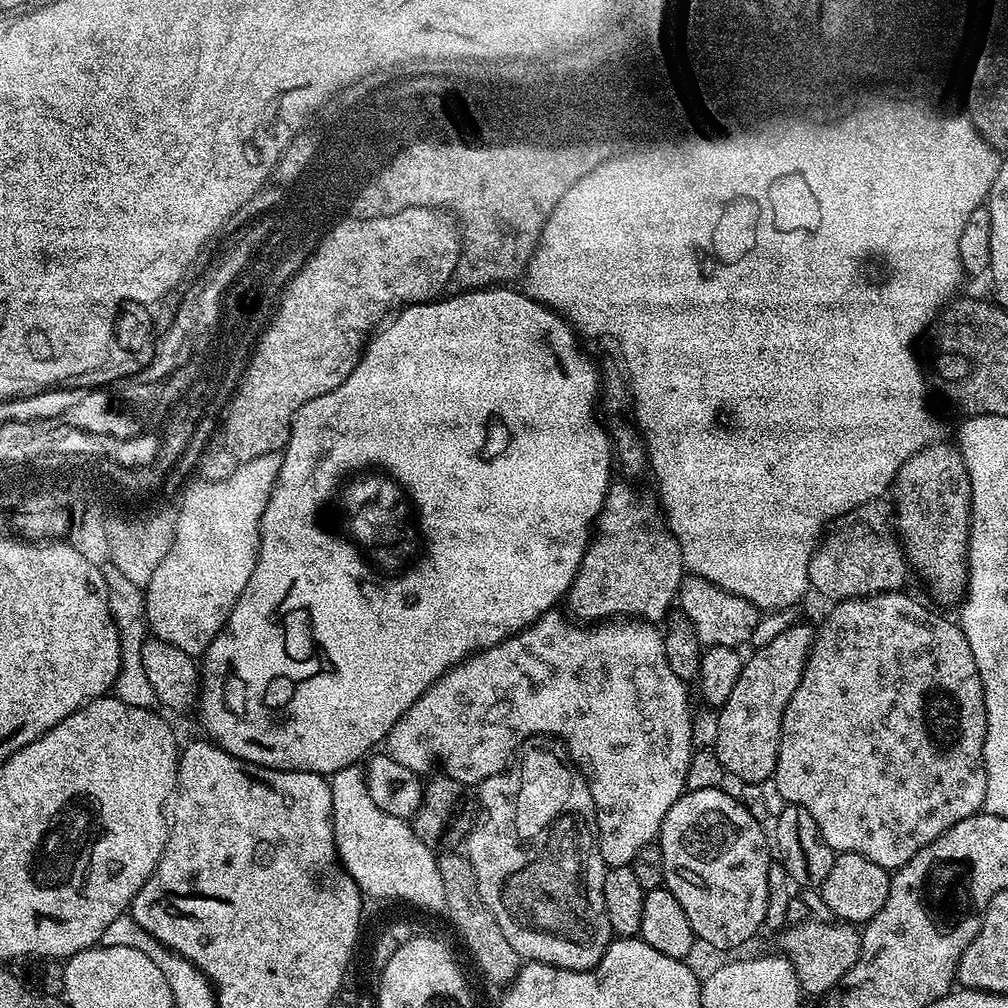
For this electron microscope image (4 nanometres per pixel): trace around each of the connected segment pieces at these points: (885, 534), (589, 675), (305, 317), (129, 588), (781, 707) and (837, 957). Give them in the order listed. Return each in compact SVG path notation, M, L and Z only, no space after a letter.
M887 499L871 500L828 525L821 541L816 545L816 553L810 558L808 582L813 593L825 596L831 602L853 600L859 596L877 596L883 592L898 592L905 587L910 577L910 565L896 534L894 508Z
M549 610L542 613L527 628L515 632L513 636L494 646L475 652L473 656L467 656L460 664L453 666L449 672L439 676L425 690L422 698L418 698L418 702L414 702L414 706L410 706L410 710L406 710L406 714L402 714L398 718L398 722L394 722L394 726L388 731L386 755L394 758L394 762L398 762L398 766L406 766L406 770L414 770L421 774L431 773L433 771L431 768L435 764L440 764L439 771L443 775L454 778L465 786L471 786L471 784L479 786L486 778L509 767L510 761L517 755L521 745L528 742L523 742L523 740L528 740L531 736L557 736L558 739L564 740L565 746L568 747L567 755L570 757L571 763L575 765L588 784L590 794L596 803L596 831L604 863L608 868L622 868L631 865L638 850L642 850L642 846L653 843L659 837L660 827L670 806L674 806L674 802L678 802L678 798L686 791L686 774L690 770L690 758L694 751L692 738L694 704L688 701L689 685L670 670L666 658L664 632L655 623L635 618L613 618L603 622L592 622L584 627L569 619L563 611L561 612L560 610Z
M435 207L403 208L401 212L394 212L389 216L374 216L361 220L359 223L347 224L345 227L336 229L336 232L328 238L324 247L320 248L319 255L315 256L311 264L308 264L308 268L305 268L303 275L300 276L299 280L296 280L296 284L293 284L291 292L288 293L287 303L284 303L283 311L280 312L279 319L276 319L272 332L269 332L267 339L264 340L259 356L256 356L255 364L252 365L252 371L248 372L243 391L240 392L235 407L232 407L230 426L227 429L228 444L232 456L237 461L253 460L262 454L280 452L292 429L292 419L296 417L296 411L302 406L306 406L306 402L310 402L315 396L326 394L330 390L342 386L342 382L346 382L346 378L352 373L354 366L360 360L370 333L381 323L379 320L384 315L387 317L389 314L395 313L401 306L422 304L437 299L445 291L443 288L447 284L449 286L453 283L455 267L458 266L460 256L461 229L455 223L452 225L448 218L450 219L450 216L447 211L437 210Z
M115 564L100 566L100 573L105 579L107 590L107 608L111 617L115 620L115 628L119 634L119 645L122 647L123 662L120 666L119 676L113 688L116 698L126 705L136 709L155 709L157 707L157 695L154 688L147 680L145 670L142 668L140 652L148 639L150 629L148 627L148 615L145 612L145 591L123 574Z
M792 624L770 637L756 656L744 660L738 682L716 717L718 734L714 747L718 762L722 762L729 777L737 776L740 782L758 785L775 777L782 718L790 698L794 698L794 690L798 690L798 682L802 682L813 639L814 628L810 625Z
M809 918L802 924L785 927L779 933L779 951L788 958L798 974L798 982L805 993L823 997L832 991L836 984L854 966L860 956L860 932L853 925L843 922L823 924Z

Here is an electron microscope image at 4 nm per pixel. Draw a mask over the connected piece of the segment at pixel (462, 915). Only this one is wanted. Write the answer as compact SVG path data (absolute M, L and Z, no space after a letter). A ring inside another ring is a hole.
M445 851L439 857L439 868L443 881L443 891L446 893L444 912L452 923L452 928L464 939L470 955L476 959L480 972L492 984L507 986L519 974L522 961L519 954L506 942L506 934L502 934L502 926L490 914L486 902L482 902L482 894L478 894L478 882L474 878L474 866L467 855Z

